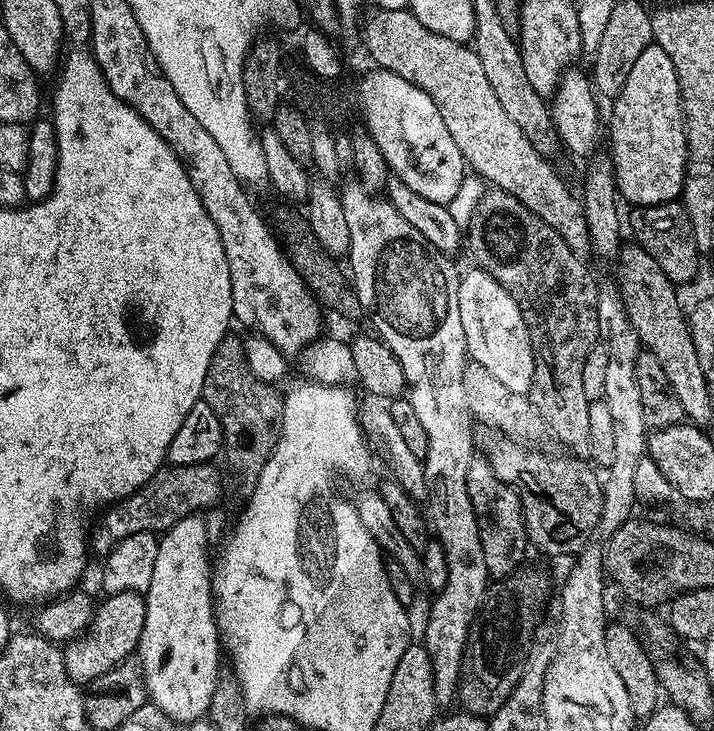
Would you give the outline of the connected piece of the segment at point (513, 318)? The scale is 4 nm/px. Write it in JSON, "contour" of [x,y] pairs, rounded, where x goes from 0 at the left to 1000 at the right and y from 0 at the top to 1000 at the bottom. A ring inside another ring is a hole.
{"contour":[[[665,364],[644,378],[641,391],[641,430],[647,430],[647,451],[653,457],[655,486],[665,497],[681,501],[697,523],[704,523],[713,534],[738,538],[745,525],[745,513],[752,488],[744,479],[742,457],[725,424],[725,413],[685,372]]]}

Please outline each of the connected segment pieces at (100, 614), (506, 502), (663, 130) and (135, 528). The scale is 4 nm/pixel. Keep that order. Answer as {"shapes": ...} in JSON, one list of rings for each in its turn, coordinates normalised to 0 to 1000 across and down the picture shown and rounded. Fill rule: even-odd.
{"shapes":[[[[158,810],[133,828],[122,866],[88,882],[90,915],[108,936],[122,938],[132,927],[181,902],[195,888],[196,863],[204,848],[204,824],[195,810]]],[[[664,621],[653,643],[653,670],[669,709],[669,736],[675,736],[675,763],[681,763],[681,780],[685,789],[711,788],[734,766],[734,754],[741,754],[739,728],[734,724],[734,699],[723,672],[686,637],[683,625]]],[[[915,57],[894,74],[894,85],[882,90],[882,101],[877,101],[871,123],[860,134],[852,166],[849,192],[857,196],[854,209],[867,272],[898,285],[943,278],[958,261],[964,201],[950,101],[927,63]]],[[[301,633],[268,635],[255,637],[242,635],[220,643],[220,646],[199,663],[183,673],[174,684],[164,684],[150,696],[151,700],[134,717],[134,724],[126,728],[126,750],[130,756],[150,758],[171,736],[189,728],[234,728],[244,714],[262,706],[284,702],[308,679],[308,646]]]]}

